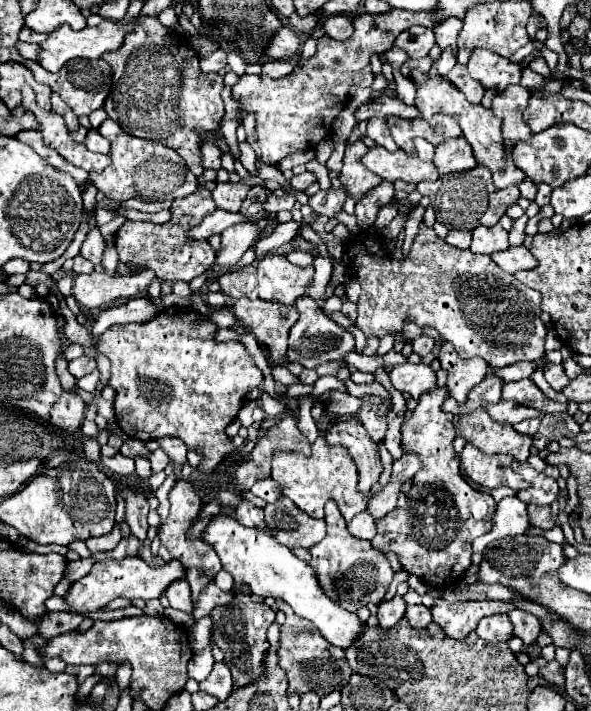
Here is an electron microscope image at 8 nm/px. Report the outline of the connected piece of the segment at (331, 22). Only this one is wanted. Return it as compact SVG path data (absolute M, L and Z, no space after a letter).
M336 15L336 17L326 17L322 21L322 27L326 31L326 35L337 41L344 41L353 34L353 23L350 17L346 15Z

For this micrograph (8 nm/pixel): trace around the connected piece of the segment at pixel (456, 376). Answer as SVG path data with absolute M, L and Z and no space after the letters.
M444 343L438 355L442 369L448 373L446 389L450 397L454 397L458 403L466 403L468 393L478 385L490 371L490 365L484 363L484 359L460 359L458 353L450 343Z

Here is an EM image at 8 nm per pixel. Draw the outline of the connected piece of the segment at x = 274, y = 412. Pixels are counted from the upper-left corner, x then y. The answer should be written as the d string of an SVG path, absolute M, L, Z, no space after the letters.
M262 393L262 395L260 395L260 407L266 411L268 417L280 417L280 415L286 413L286 411L284 411L286 405L284 405L282 401L270 397L268 393Z

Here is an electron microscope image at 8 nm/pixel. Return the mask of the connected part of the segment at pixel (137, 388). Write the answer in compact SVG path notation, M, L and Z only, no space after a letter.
M166 307L146 323L112 325L104 331L98 345L100 353L112 361L110 385L116 389L114 413L122 433L140 441L162 437L182 439L188 449L204 457L196 469L202 475L202 481L206 481L206 475L210 475L220 461L238 451L226 435L226 427L236 419L244 395L262 383L262 371L256 367L254 357L248 355L244 345L238 341L220 343L214 339L214 331L216 327L192 307Z

